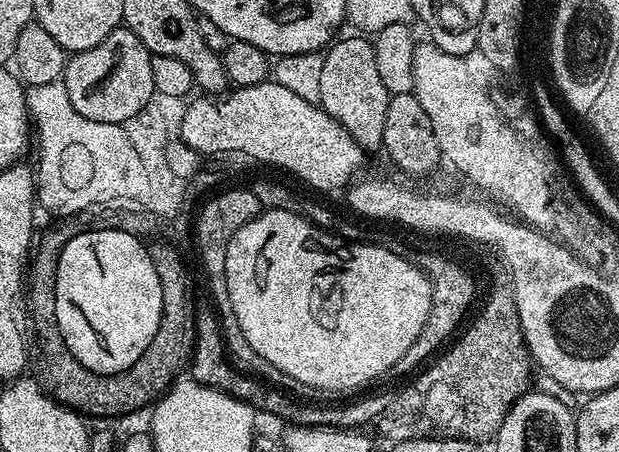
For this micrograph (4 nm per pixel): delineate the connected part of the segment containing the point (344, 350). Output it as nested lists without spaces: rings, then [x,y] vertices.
[[[283,209],[262,210],[251,222],[239,226],[227,246],[225,259],[225,277],[227,278],[227,294],[231,298],[231,310],[237,319],[239,330],[249,344],[249,348],[259,354],[261,360],[266,360],[275,370],[279,370],[282,377],[290,376],[309,388],[322,388],[325,392],[345,392],[348,388],[361,388],[372,380],[380,378],[384,372],[388,373],[407,354],[411,342],[419,338],[423,326],[427,322],[428,311],[431,310],[432,286],[428,276],[421,271],[416,263],[404,260],[397,252],[392,252],[389,246],[376,243],[354,242],[341,239],[331,231],[325,231],[317,224],[313,224],[308,217],[297,212]]]

